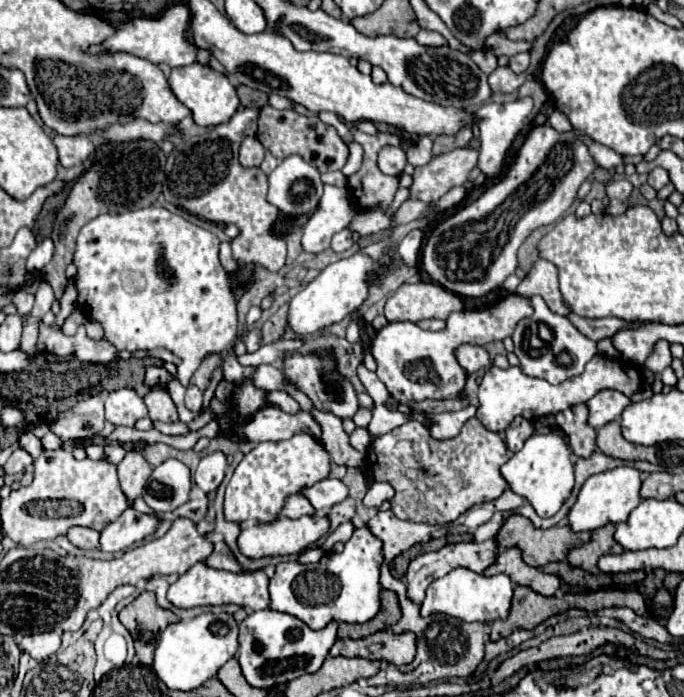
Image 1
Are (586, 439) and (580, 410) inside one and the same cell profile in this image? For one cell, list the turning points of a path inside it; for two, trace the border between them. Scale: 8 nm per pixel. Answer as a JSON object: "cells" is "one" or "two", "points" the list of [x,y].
{"cells":"one","points":[[578,425]]}

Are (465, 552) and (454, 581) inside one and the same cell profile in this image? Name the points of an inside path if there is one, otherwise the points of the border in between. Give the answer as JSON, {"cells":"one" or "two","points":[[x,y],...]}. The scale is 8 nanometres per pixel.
{"cells":"two","points":[[421,603],[424,602],[425,592],[430,583],[437,578],[443,577],[452,569],[463,567],[464,569],[472,570],[474,573],[483,574]]}

